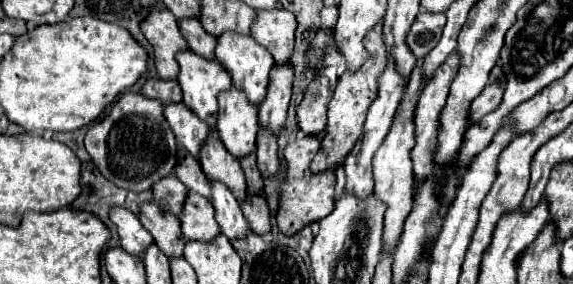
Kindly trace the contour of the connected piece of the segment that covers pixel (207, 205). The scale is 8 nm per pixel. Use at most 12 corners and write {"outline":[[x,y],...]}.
{"outline":[[187,191],[181,233],[189,241],[211,241],[219,233],[213,205]]}

